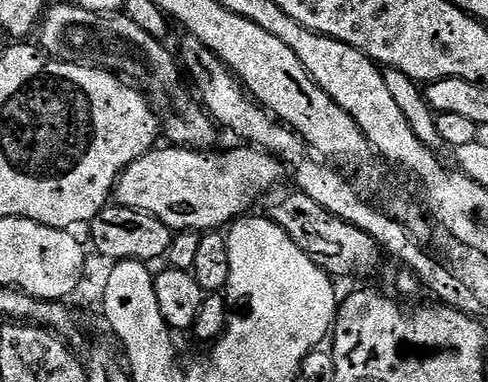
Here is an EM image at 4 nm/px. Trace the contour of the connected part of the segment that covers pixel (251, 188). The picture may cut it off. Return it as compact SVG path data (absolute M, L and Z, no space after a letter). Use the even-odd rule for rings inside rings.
M157 147L142 155L116 181L114 197L128 209L152 213L173 231L220 231L245 216L259 193L286 177L280 158L259 147L228 149L225 153L183 147Z

